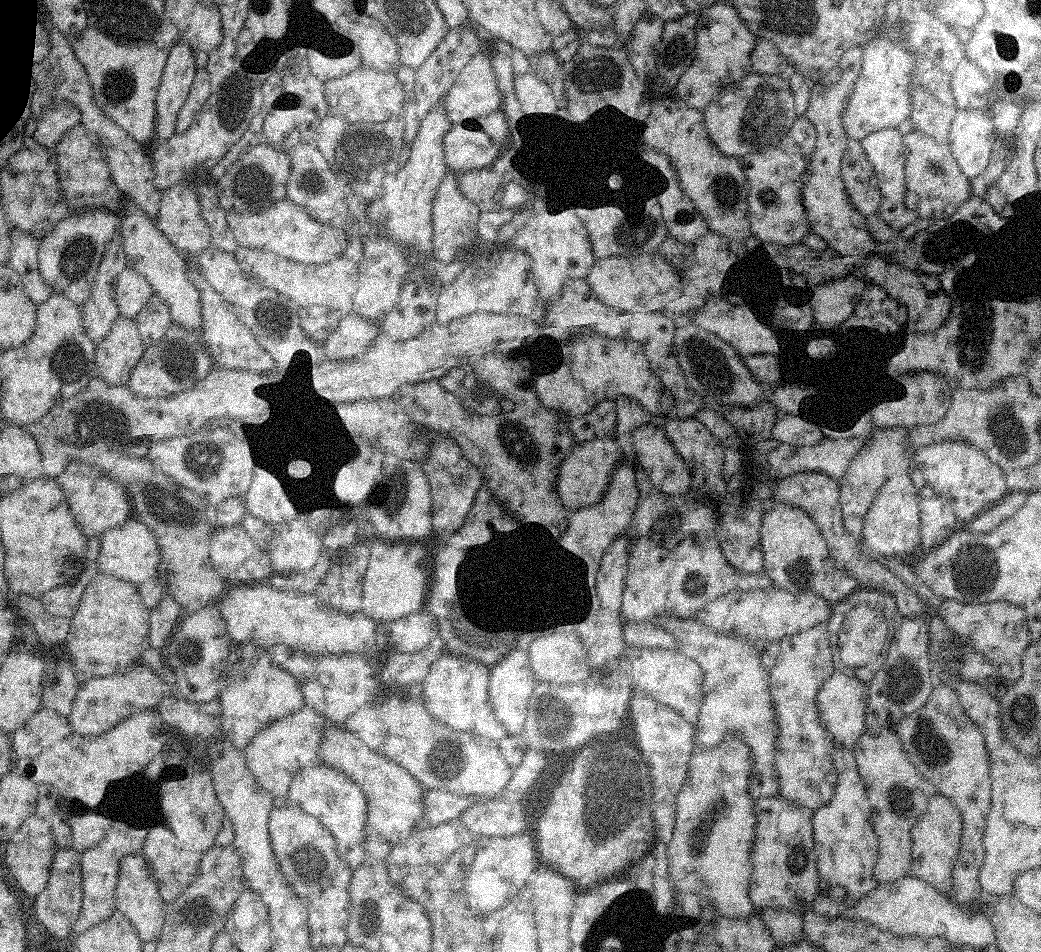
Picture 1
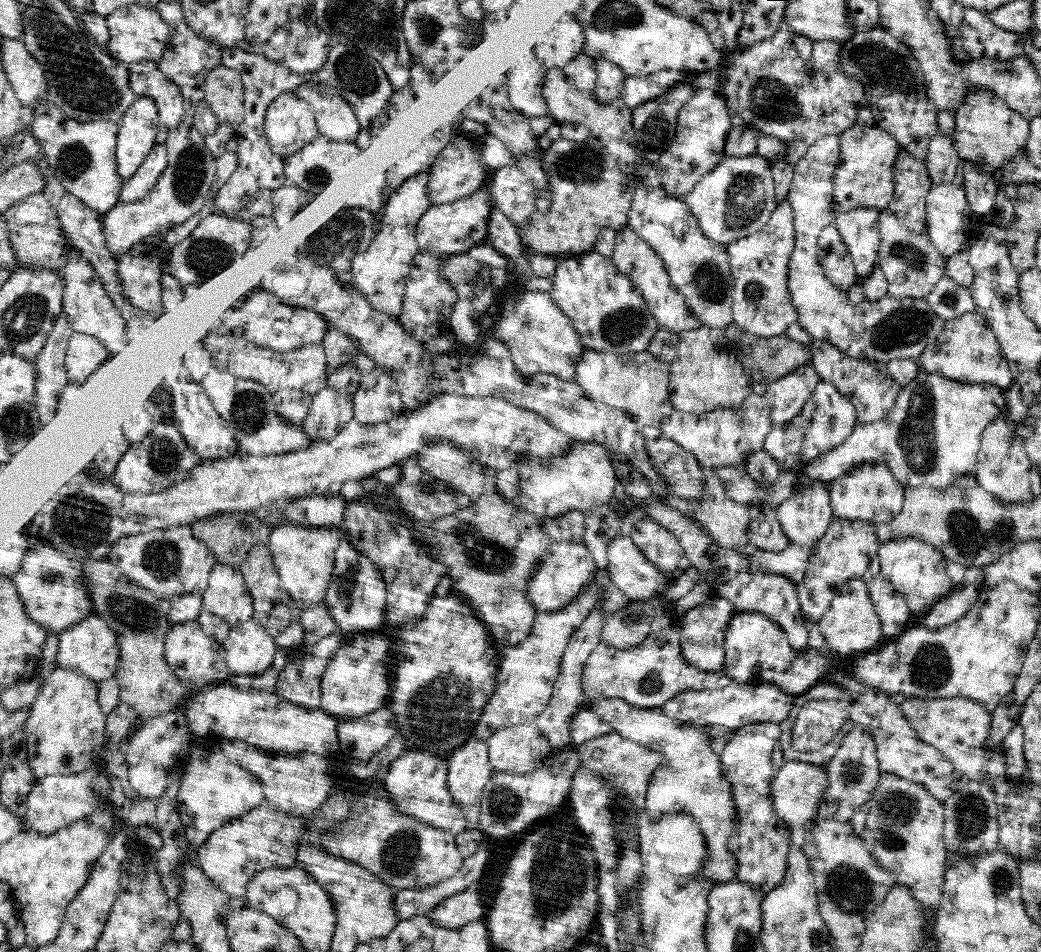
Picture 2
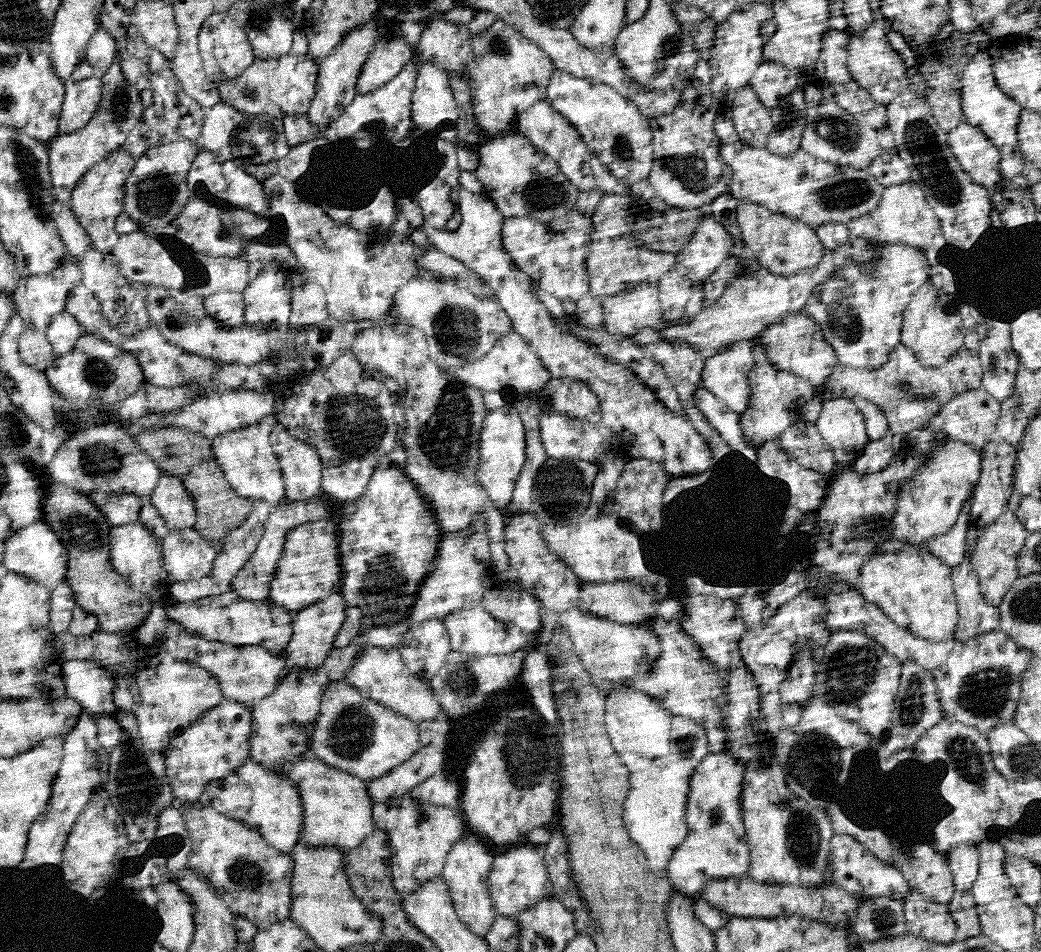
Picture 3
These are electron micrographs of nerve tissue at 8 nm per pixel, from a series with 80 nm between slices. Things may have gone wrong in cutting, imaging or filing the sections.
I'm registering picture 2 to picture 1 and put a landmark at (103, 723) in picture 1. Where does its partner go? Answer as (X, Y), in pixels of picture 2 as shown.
(55, 818)

